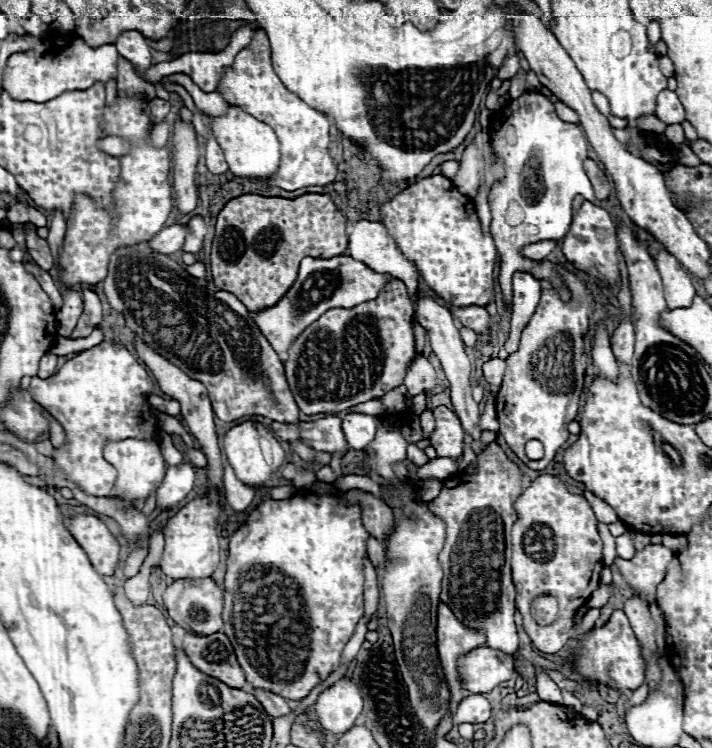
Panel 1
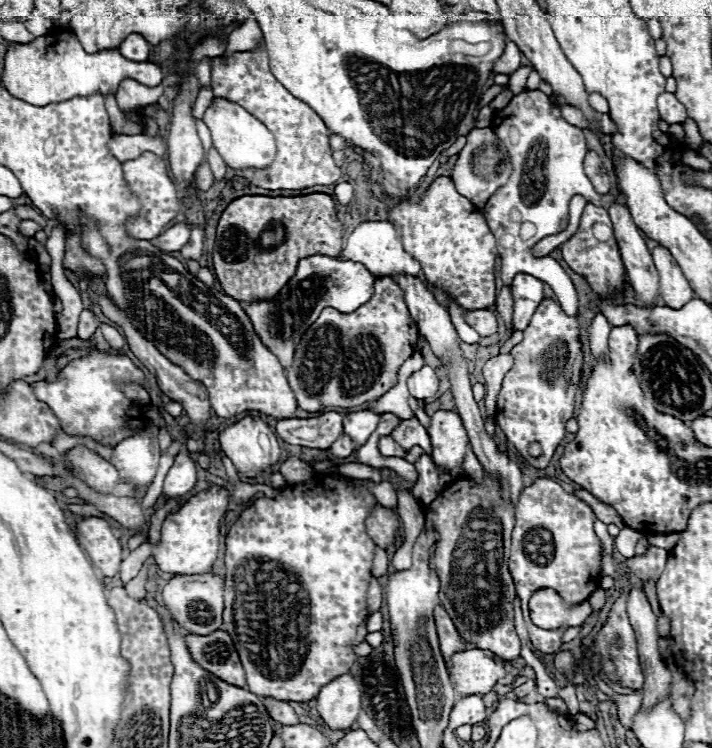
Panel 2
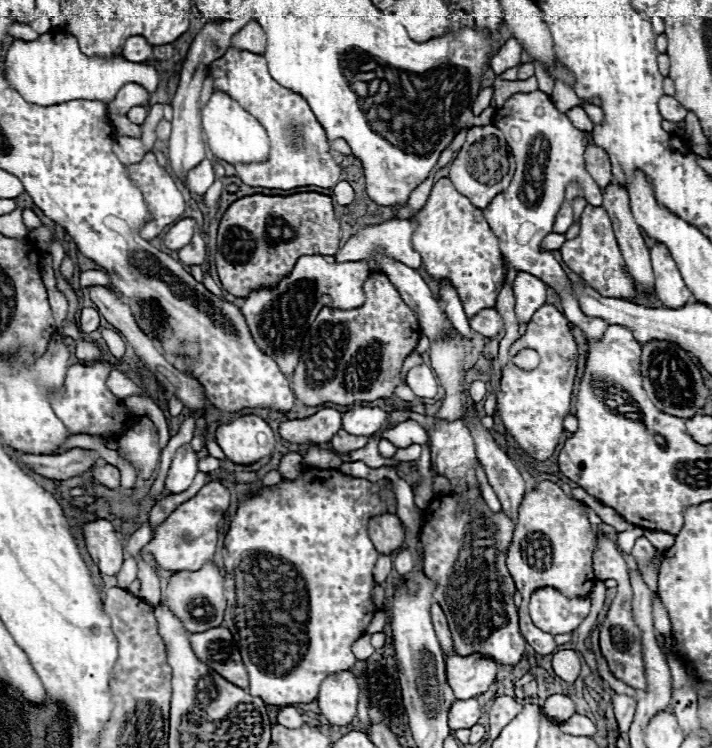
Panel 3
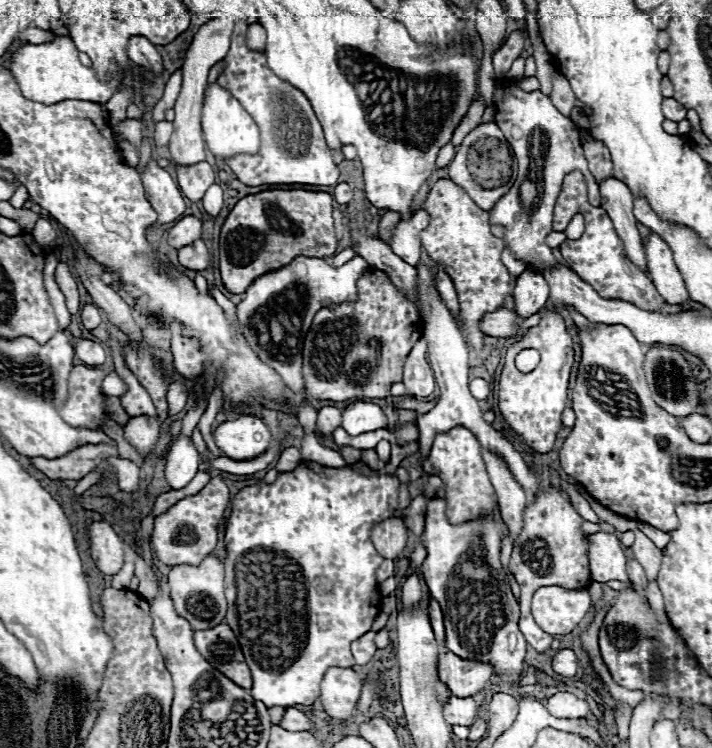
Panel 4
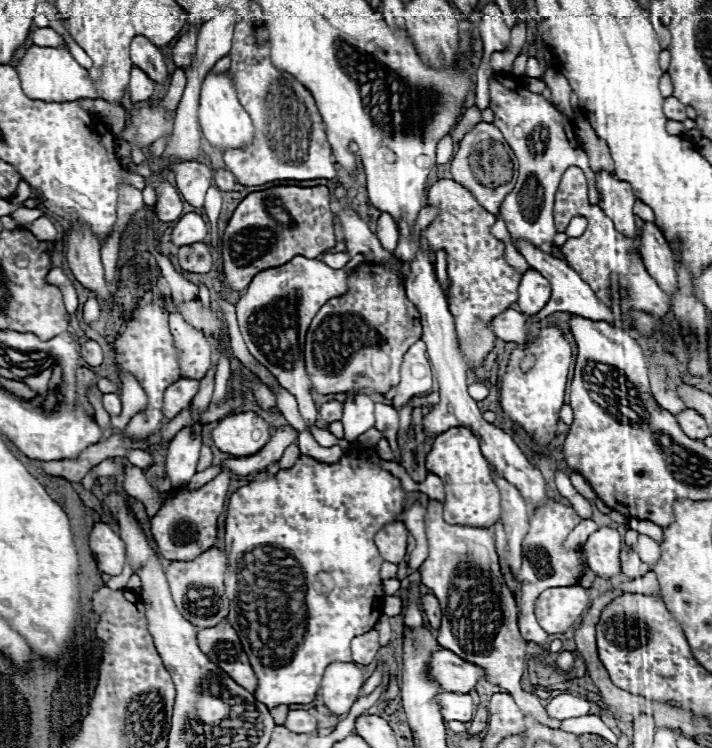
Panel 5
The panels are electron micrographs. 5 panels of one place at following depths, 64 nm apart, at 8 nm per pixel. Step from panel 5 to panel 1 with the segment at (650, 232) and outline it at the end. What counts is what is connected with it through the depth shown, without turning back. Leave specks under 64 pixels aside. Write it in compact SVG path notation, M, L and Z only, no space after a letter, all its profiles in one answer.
M662 250L656 256L656 266L662 276L668 308L688 308L688 304L692 304L696 296L696 288L690 276L682 270L680 262L672 254Z

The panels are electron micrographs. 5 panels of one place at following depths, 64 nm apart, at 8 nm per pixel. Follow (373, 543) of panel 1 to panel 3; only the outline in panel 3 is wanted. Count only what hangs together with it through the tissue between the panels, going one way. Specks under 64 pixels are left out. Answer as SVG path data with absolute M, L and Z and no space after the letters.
M380 554L376 560L376 566L374 566L374 580L384 582L390 572L392 572L392 558L386 554Z

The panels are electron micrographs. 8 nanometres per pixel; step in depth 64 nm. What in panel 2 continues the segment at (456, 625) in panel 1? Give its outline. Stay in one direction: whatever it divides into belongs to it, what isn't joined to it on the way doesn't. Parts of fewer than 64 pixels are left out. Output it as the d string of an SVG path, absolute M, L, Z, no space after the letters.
M442 606L434 608L434 620L436 620L438 638L440 638L440 650L442 650L442 656L444 656L446 664L448 664L452 654L462 652L462 650L468 648L468 642L460 636L456 626L452 624L452 618L448 616L448 612Z

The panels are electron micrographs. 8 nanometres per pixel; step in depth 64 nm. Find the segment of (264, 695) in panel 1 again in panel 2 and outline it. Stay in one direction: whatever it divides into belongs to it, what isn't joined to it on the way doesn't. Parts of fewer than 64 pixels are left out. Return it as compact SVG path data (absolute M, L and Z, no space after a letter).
M262 698L262 702L276 722L286 724L286 726L298 724L298 714L292 710L292 706L288 702L282 702L282 700L276 700L276 698Z

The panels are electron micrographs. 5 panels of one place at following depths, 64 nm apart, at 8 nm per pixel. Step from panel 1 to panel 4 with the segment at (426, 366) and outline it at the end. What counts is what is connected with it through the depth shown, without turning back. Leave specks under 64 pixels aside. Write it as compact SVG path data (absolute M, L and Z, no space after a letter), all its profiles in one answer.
M420 338L404 364L404 386L412 396L430 396L436 390L436 382L426 362L426 340Z

